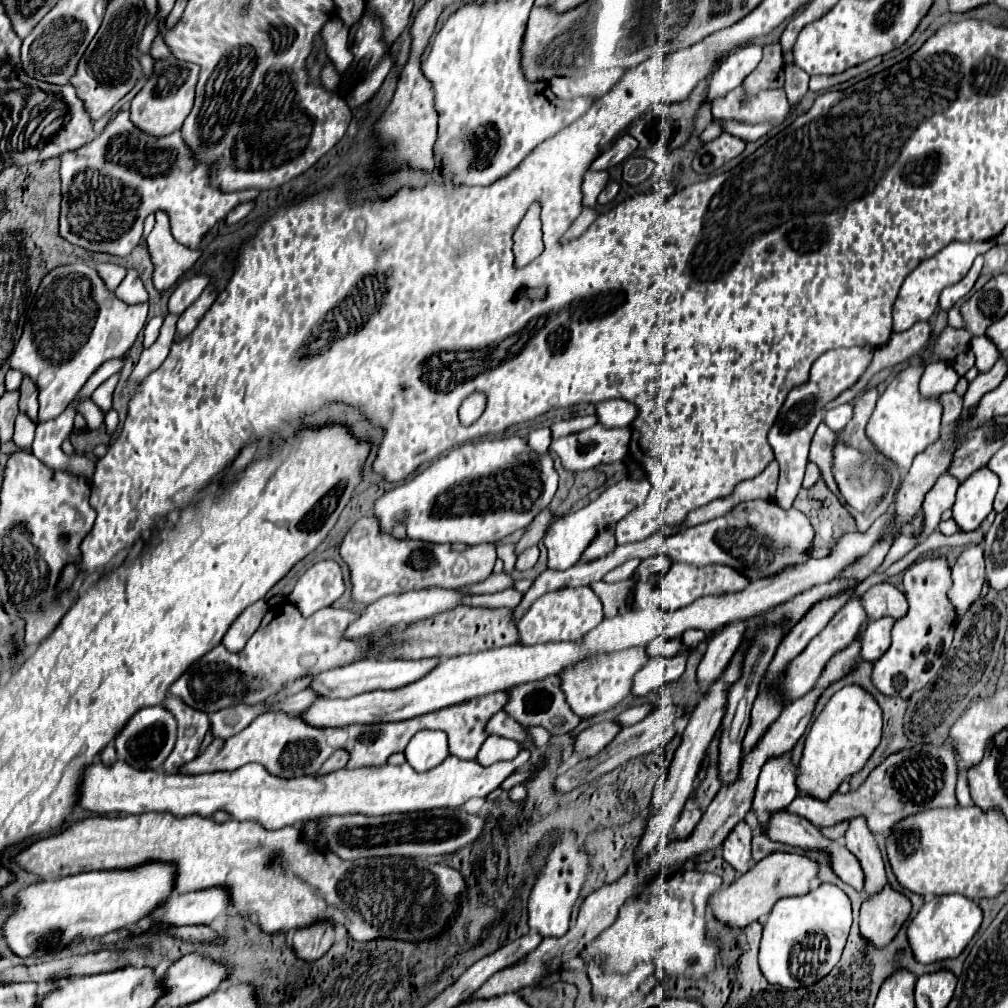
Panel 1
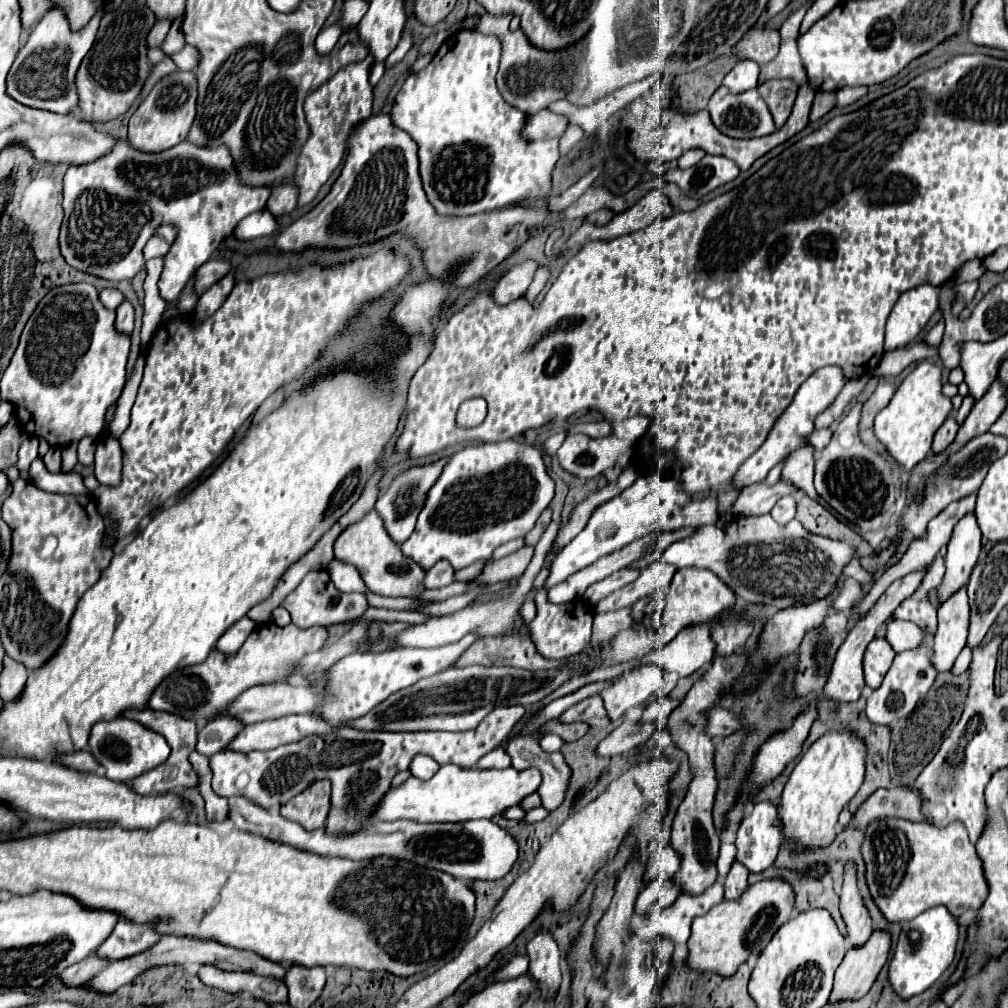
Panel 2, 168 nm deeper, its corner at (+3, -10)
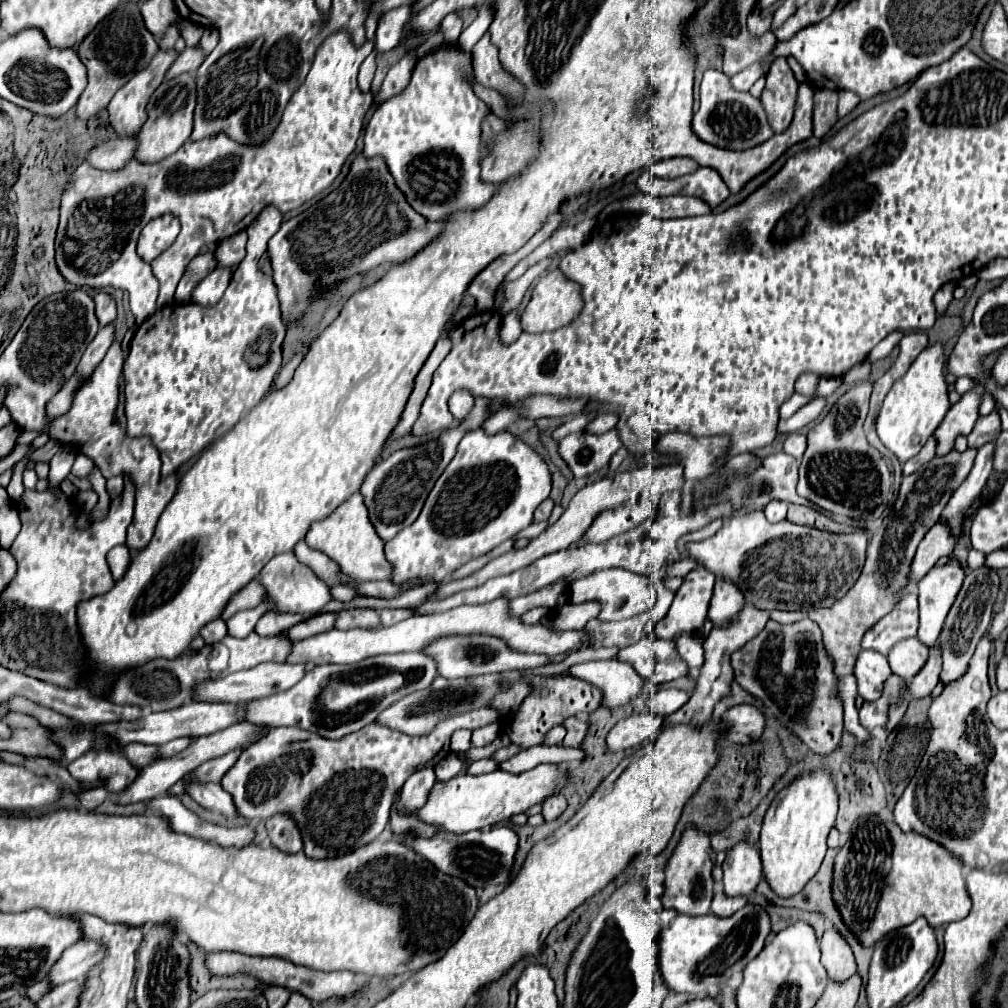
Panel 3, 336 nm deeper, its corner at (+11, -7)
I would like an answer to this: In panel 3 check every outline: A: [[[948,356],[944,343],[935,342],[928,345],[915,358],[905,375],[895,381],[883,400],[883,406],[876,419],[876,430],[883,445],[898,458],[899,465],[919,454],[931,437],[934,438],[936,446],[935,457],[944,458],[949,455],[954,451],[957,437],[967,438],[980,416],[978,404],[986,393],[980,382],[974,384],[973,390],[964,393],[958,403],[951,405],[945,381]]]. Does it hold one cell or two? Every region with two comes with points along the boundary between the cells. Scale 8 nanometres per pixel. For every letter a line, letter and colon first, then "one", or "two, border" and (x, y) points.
A: two, border (952, 406), (933, 431), (932, 436)

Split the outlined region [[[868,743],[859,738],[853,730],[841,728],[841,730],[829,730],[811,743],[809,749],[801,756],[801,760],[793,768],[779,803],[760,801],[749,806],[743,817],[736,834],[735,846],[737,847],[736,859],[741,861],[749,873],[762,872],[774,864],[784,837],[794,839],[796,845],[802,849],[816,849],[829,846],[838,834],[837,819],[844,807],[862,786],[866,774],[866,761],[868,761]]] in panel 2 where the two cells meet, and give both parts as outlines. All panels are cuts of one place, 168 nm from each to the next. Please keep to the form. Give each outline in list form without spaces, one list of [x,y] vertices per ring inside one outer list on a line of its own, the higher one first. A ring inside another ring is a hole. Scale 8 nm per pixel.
[[[841,728],[841,730],[829,730],[811,743],[809,749],[801,756],[801,760],[793,768],[784,790],[780,797],[779,812],[782,819],[783,835],[788,839],[794,839],[796,845],[802,849],[816,849],[829,846],[838,834],[837,819],[844,807],[862,786],[866,774],[866,761],[868,761],[868,743],[859,738],[853,730]]]
[[[760,801],[752,804],[743,817],[736,834],[734,842],[737,847],[736,859],[749,869],[749,873],[761,873],[774,864],[782,840],[784,840],[784,835],[778,803]]]

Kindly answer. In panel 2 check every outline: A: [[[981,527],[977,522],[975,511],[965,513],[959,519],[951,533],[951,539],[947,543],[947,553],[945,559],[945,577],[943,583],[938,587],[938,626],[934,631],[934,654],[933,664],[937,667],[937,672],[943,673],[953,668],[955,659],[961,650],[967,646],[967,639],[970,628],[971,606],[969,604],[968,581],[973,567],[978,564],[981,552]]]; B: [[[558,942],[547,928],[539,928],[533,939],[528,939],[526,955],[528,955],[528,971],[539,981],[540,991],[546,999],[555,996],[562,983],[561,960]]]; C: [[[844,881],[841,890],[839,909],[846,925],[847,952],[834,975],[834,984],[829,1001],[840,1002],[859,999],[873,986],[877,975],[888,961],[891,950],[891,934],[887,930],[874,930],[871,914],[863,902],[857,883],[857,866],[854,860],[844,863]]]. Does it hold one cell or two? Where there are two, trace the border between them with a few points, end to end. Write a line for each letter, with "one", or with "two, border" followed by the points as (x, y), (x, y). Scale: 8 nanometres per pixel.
A: two, border (967, 585), (963, 585), (940, 603)
B: one
C: two, border (873, 929), (865, 941), (848, 948)

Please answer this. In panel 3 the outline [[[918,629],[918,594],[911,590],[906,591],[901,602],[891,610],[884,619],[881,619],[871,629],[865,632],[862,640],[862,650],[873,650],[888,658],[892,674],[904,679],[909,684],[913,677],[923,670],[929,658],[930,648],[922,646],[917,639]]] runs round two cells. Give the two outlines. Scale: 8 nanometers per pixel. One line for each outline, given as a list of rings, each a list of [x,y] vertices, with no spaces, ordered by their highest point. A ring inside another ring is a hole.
[[[906,591],[901,602],[871,629],[865,632],[862,650],[873,650],[888,658],[896,643],[917,636],[918,594]]]
[[[917,636],[896,643],[889,652],[888,663],[892,674],[904,679],[909,684],[913,677],[923,670],[928,661],[930,648],[922,646]]]

